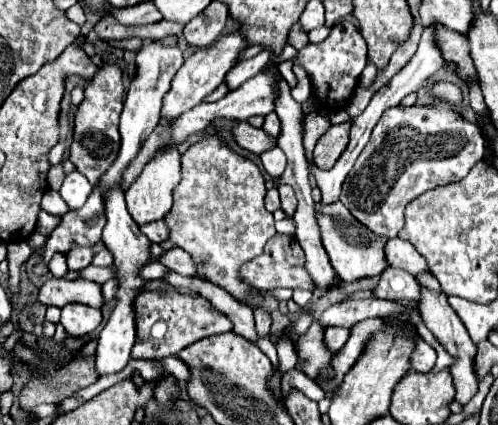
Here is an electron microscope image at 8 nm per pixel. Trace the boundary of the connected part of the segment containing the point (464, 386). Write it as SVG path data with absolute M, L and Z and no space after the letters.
M421 272L421 276L415 276L417 282L421 284L421 302L419 302L419 312L421 312L421 318L423 318L423 324L433 332L433 336L437 338L437 342L447 350L447 354L453 358L453 364L449 366L449 372L453 376L453 384L455 384L455 400L459 404L467 404L475 394L477 394L477 388L479 388L479 376L475 372L475 364L473 364L473 358L477 354L477 346L471 342L463 322L459 320L459 316L455 314L455 310L449 306L447 302L447 296L443 294L437 278L431 274L431 272Z

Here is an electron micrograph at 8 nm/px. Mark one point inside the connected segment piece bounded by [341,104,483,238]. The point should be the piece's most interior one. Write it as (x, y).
(412, 150)

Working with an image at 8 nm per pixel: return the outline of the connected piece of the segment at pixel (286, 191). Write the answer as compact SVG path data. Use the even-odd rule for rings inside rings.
M281 184L281 186L279 186L279 194L281 194L281 210L283 210L287 216L293 216L295 208L297 208L297 198L295 198L293 188L289 188L287 184Z

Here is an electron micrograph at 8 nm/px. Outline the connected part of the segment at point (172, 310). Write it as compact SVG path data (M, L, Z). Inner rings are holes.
M173 288L163 290L163 292L151 292L151 290L141 292L133 302L133 310L135 310L135 324L137 324L137 340L133 346L133 358L139 358L139 360L159 360L165 356L175 356L185 346L201 338L223 334L233 328L231 320L219 310L215 310L205 298L191 296L191 294L179 294ZM161 318L163 322L167 322L167 334L157 340L151 336L151 326L159 322Z

